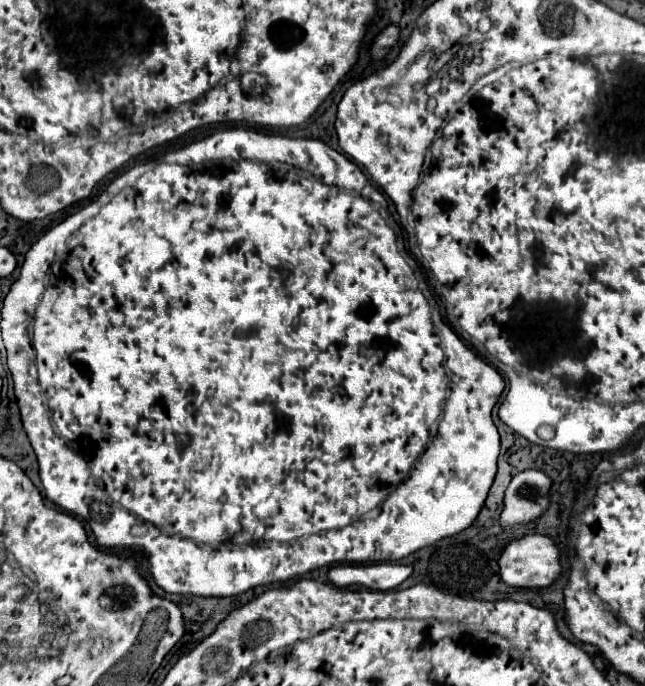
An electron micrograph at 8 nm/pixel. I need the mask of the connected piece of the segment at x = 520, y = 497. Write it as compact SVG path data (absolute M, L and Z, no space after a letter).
M525 470L513 476L511 484L505 490L505 506L501 512L501 524L509 528L513 524L525 524L529 520L535 520L549 504L549 498L547 498L549 486L551 486L551 480L541 470Z

